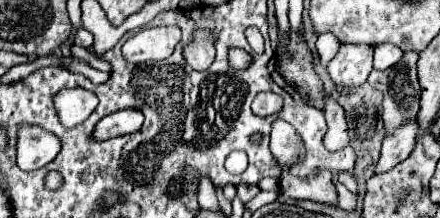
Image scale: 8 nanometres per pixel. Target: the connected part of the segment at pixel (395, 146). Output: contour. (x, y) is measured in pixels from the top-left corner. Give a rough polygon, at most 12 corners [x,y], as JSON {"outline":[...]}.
{"outline":[[416,121],[382,143],[374,173],[386,173],[414,149]]}

